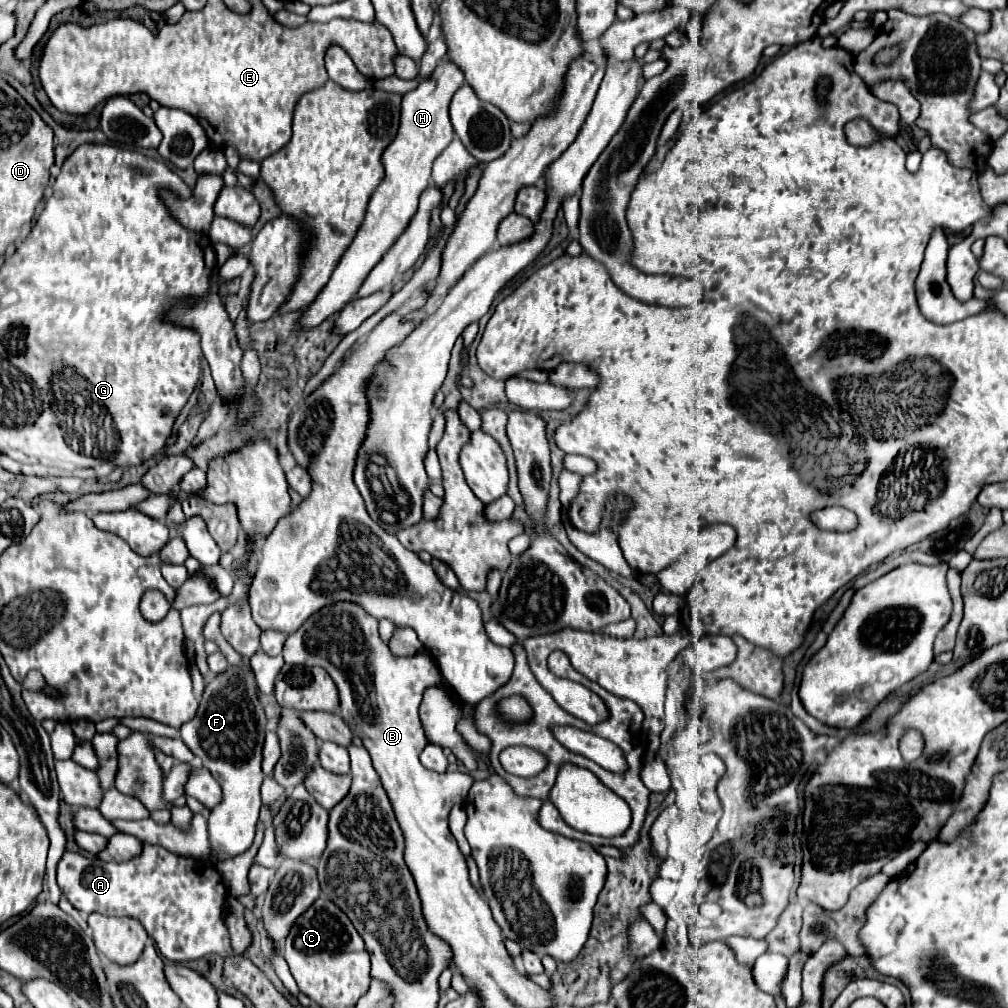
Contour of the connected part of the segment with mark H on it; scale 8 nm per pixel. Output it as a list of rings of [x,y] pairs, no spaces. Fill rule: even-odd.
[[[445,60],[431,72],[429,78],[419,80],[419,86],[415,90],[403,96],[399,132],[383,152],[385,178],[381,180],[381,188],[375,190],[367,208],[367,216],[361,224],[361,230],[357,232],[349,250],[343,254],[341,262],[337,264],[337,270],[333,270],[329,284],[325,286],[325,290],[321,290],[317,300],[313,300],[309,310],[301,316],[303,328],[313,328],[321,324],[325,318],[337,314],[357,294],[369,270],[399,238],[399,234],[409,224],[409,218],[413,218],[421,192],[431,184],[431,166],[435,158],[451,144],[455,136],[455,130],[449,120],[449,102],[463,84],[465,76],[461,68],[455,62]]]

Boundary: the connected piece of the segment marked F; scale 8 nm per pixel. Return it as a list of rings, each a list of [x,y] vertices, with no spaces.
[[[243,658],[241,666],[229,666],[205,686],[193,720],[181,726],[183,742],[195,756],[201,758],[203,766],[215,776],[215,780],[223,788],[221,802],[209,814],[211,846],[223,858],[243,854],[253,844],[261,808],[259,788],[265,776],[261,770],[265,732],[267,716],[263,704],[259,702],[257,682],[247,658]]]

